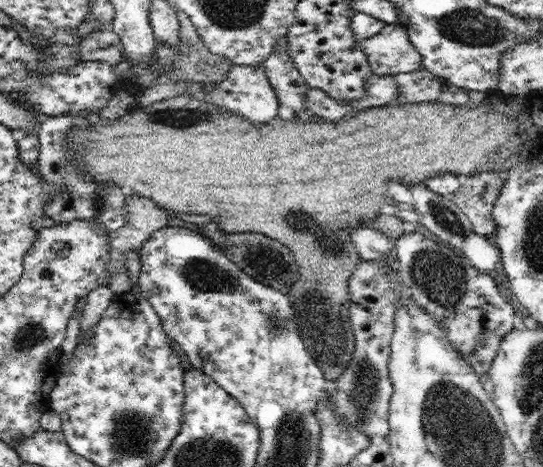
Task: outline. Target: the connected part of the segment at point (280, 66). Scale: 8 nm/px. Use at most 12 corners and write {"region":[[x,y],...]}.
{"region":[[276,43],[263,65],[279,102],[297,116],[310,85]]}

